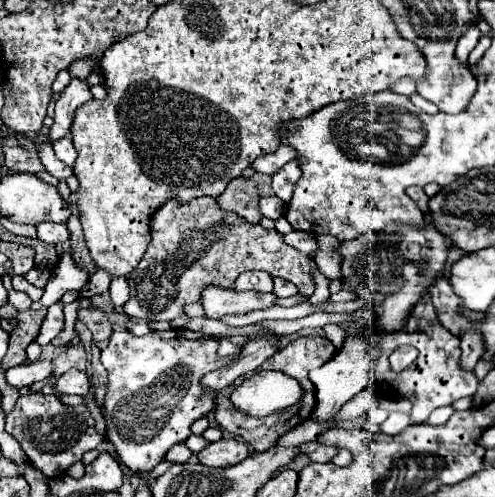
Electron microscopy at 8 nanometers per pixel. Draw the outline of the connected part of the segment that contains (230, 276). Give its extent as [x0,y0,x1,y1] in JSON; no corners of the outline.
[123,196,315,322]

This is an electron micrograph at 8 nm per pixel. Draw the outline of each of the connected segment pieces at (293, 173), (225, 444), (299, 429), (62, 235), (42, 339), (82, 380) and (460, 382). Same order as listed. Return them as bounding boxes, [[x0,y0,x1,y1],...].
[[271,160,301,202],[197,438,251,468],[277,420,335,446],[37,222,69,244],[35,302,65,346],[55,368,91,396],[373,300,477,422]]

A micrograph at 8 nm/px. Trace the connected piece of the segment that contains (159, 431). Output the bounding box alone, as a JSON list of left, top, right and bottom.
[101,328,239,474]

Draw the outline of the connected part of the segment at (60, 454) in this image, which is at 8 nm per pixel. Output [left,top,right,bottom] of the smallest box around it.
[5,392,103,478]

